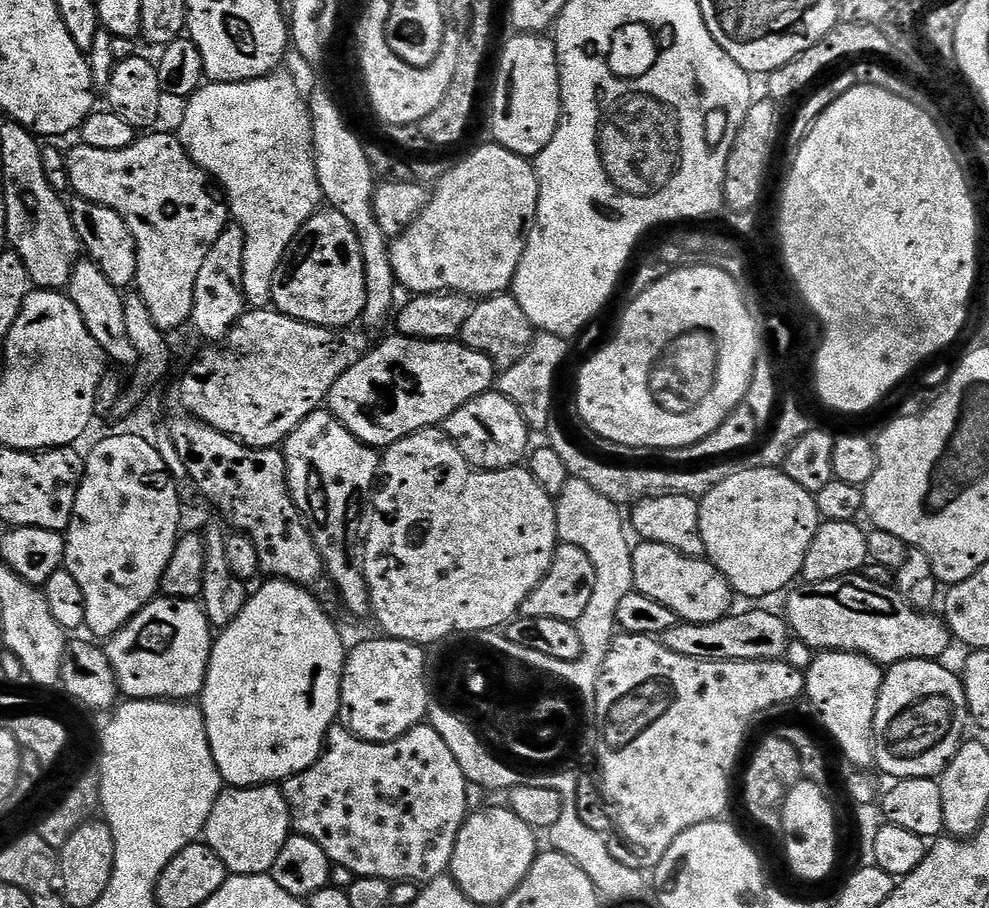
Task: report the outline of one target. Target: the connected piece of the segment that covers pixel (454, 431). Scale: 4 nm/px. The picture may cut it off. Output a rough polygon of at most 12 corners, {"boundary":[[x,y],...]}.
{"boundary":[[499,390],[454,410],[442,431],[468,464],[515,468],[528,423]]}

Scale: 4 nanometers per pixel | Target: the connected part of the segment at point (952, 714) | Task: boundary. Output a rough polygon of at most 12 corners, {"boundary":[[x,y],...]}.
{"boundary":[[935,660],[884,672],[874,764],[936,778],[965,739],[961,677]]}

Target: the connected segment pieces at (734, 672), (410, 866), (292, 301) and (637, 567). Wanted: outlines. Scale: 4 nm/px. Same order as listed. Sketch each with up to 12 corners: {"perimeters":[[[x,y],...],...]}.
{"perimeters":[[[617,635],[596,679],[600,784],[655,866],[721,819],[787,659]],[[427,722],[328,731],[282,784],[293,829],[353,877],[419,886],[470,815]],[[342,214],[308,217],[274,274],[283,316],[344,330],[366,304]],[[665,544],[632,548],[635,591],[709,624],[733,611],[711,560]]]}

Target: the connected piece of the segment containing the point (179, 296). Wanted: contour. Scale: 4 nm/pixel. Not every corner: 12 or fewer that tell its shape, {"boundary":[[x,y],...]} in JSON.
{"boundary":[[179,135],[77,143],[79,199],[126,222],[135,291],[165,334],[230,222]]}

